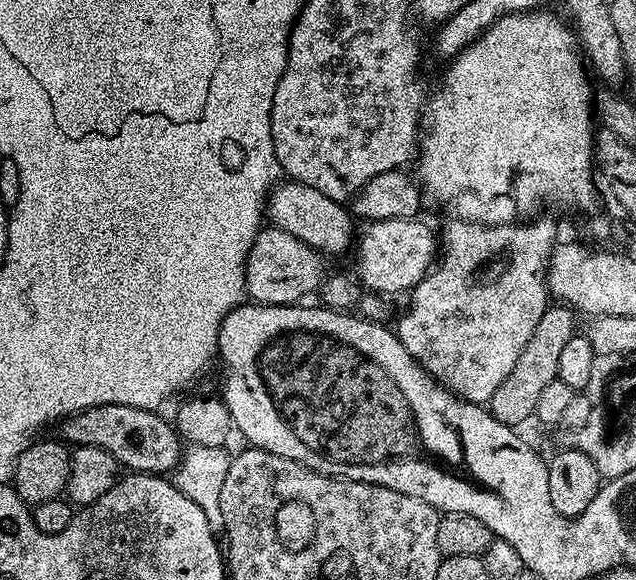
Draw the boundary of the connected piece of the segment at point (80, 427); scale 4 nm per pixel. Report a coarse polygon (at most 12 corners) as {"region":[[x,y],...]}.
{"region":[[88,405],[60,423],[73,448],[165,476],[183,442],[151,410]]}

